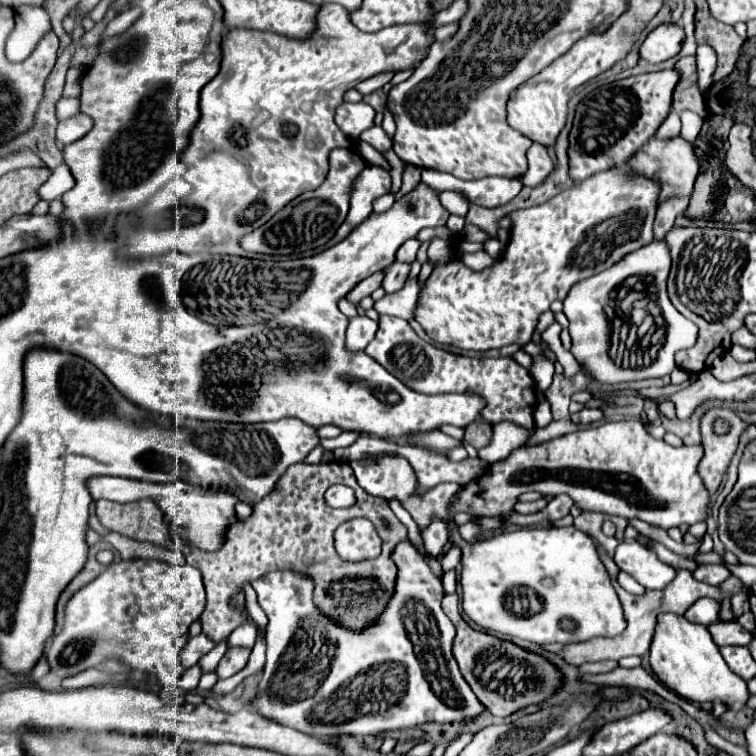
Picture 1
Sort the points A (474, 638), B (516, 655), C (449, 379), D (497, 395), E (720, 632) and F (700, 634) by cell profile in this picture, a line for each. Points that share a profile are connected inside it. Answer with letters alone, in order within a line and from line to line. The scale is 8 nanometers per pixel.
A B
C D
E
F

